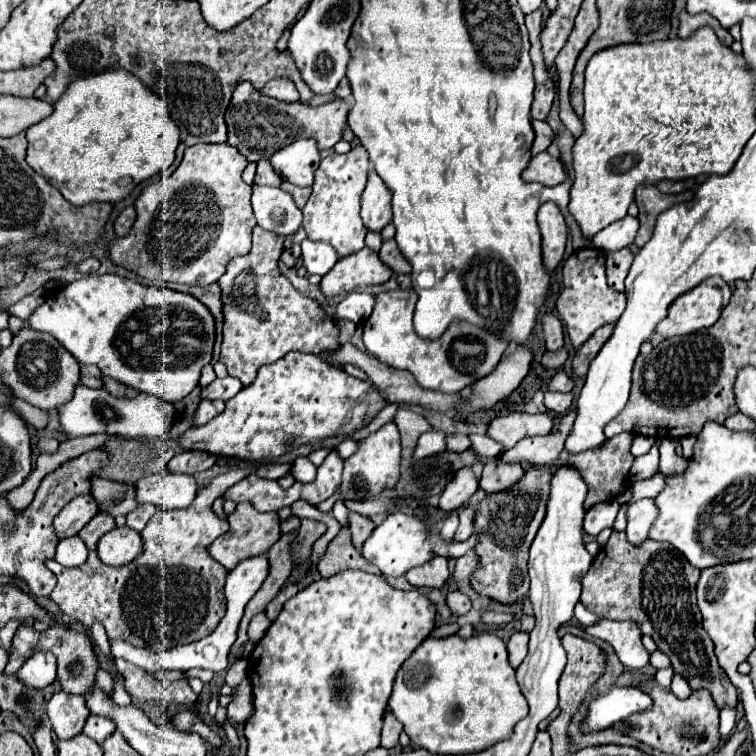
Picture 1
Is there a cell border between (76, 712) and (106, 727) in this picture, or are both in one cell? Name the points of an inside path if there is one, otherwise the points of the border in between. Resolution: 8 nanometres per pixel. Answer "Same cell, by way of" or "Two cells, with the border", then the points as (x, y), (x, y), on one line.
Two cells, with the border (83, 732), (83, 729), (85, 728), (85, 723), (87, 722), (87, 719), (90, 717), (90, 714)

